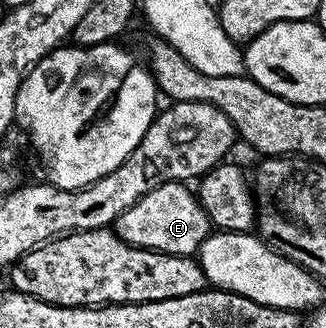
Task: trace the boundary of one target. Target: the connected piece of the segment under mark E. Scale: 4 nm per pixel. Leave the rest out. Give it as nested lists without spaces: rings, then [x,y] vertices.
[[[168,182],[147,192],[147,196],[135,200],[127,212],[120,214],[115,223],[115,233],[129,246],[157,250],[161,254],[193,256],[209,237],[211,223],[196,193],[186,183]]]

